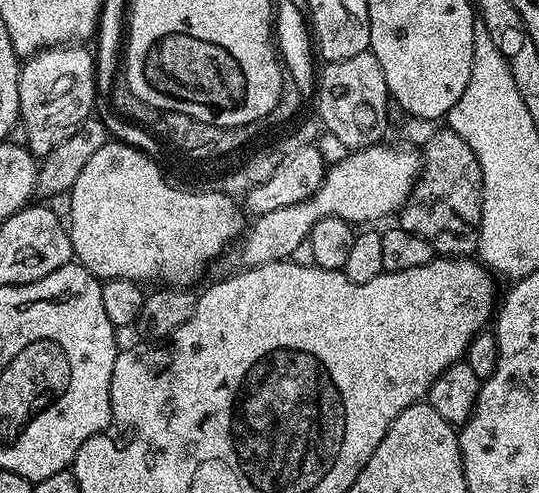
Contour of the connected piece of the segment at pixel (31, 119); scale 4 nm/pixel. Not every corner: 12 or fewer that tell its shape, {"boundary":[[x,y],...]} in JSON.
{"boundary":[[80,43],[21,64],[19,124],[43,159],[93,116],[96,62]]}

